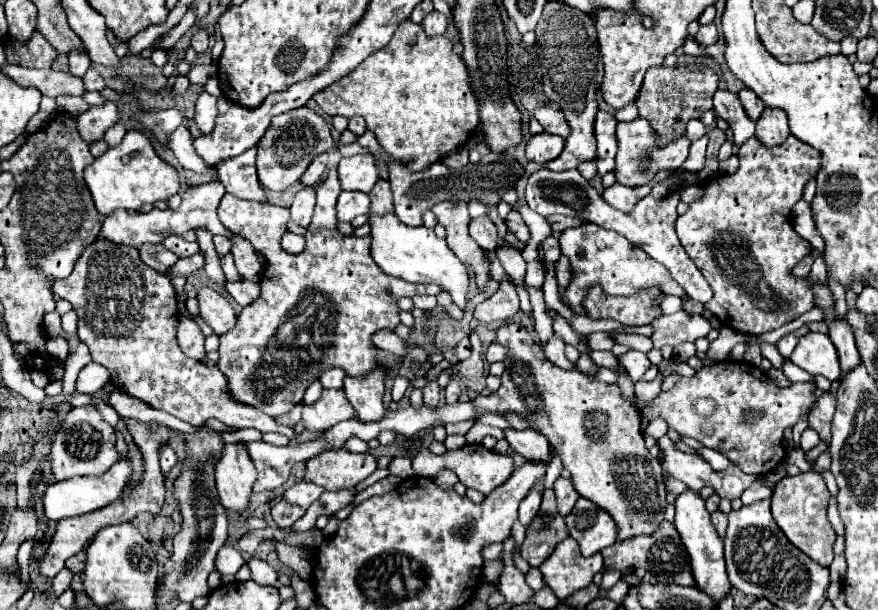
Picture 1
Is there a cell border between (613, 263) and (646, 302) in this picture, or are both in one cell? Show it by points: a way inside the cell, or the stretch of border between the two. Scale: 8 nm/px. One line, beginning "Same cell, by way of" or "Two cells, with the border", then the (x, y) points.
Two cells, with the border (596, 286), (601, 286), (606, 294), (624, 296), (636, 294), (637, 291), (644, 288), (659, 286), (663, 290), (663, 294)

